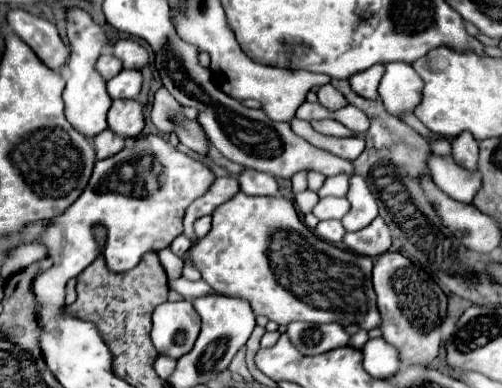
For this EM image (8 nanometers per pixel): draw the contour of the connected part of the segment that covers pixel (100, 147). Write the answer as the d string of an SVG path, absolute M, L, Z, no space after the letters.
M107 128L107 130L99 132L99 134L93 138L93 146L95 146L97 158L103 160L103 158L109 158L111 154L121 152L121 150L125 148L125 138L119 136L119 134L115 134L115 132L111 132L111 130Z

